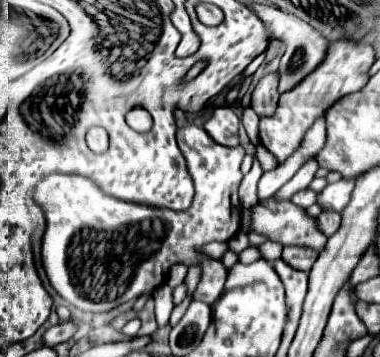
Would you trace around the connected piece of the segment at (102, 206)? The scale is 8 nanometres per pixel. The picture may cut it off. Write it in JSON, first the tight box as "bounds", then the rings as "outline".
{"bounds":[34,127,244,313],"outline":[[[182,127],[178,129],[178,147],[188,163],[188,171],[194,179],[195,194],[186,211],[172,211],[160,207],[148,207],[142,203],[130,203],[116,197],[106,195],[92,179],[80,175],[48,175],[36,185],[34,199],[44,207],[46,213],[46,233],[42,239],[42,263],[50,285],[58,291],[62,299],[72,303],[74,307],[90,313],[112,311],[114,307],[134,301],[144,293],[150,293],[166,283],[168,271],[172,265],[182,263],[186,267],[198,265],[202,271],[202,279],[192,295],[194,301],[204,301],[214,305],[214,301],[222,295],[226,283],[226,269],[222,263],[214,261],[206,253],[200,251],[202,245],[212,241],[228,241],[240,229],[241,203],[238,188],[243,179],[240,163],[244,159],[244,149],[224,147],[210,139],[210,135],[202,127]]]}

